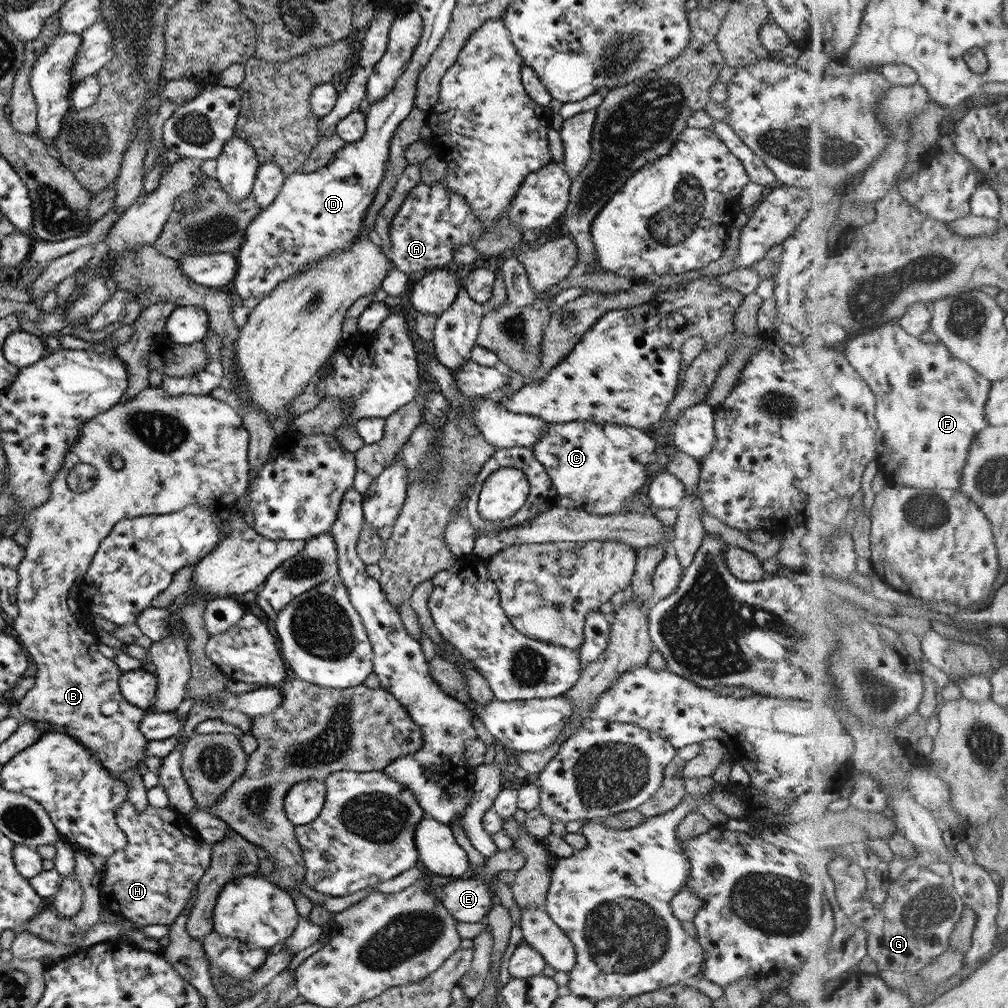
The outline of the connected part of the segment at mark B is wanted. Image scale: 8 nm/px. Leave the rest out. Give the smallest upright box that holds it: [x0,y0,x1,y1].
[11,385,248,812]

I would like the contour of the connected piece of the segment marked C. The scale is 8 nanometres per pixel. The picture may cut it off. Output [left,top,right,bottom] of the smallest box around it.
[530,421,659,515]

